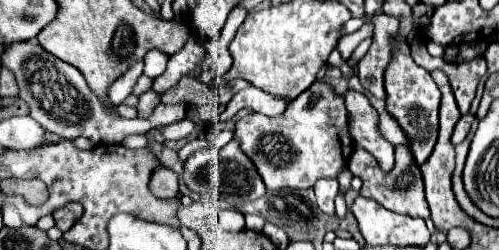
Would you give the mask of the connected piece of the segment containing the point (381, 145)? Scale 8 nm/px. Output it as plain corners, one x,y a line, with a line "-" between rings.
347,90
345,92
345,104
353,116
353,142
361,148
365,148
367,152
371,152
381,168
385,172
389,172
389,168
393,168
393,160
395,160
395,152
393,152
393,144
387,142
381,132
379,132
379,114
377,110
371,106
369,98
363,92
357,90

